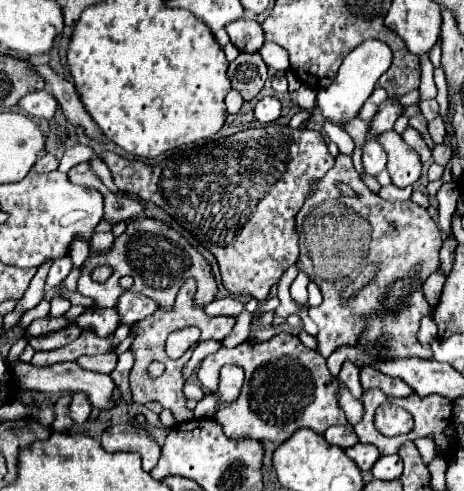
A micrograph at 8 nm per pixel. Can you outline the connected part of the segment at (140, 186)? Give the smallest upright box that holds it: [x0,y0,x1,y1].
[100,125,335,301]

